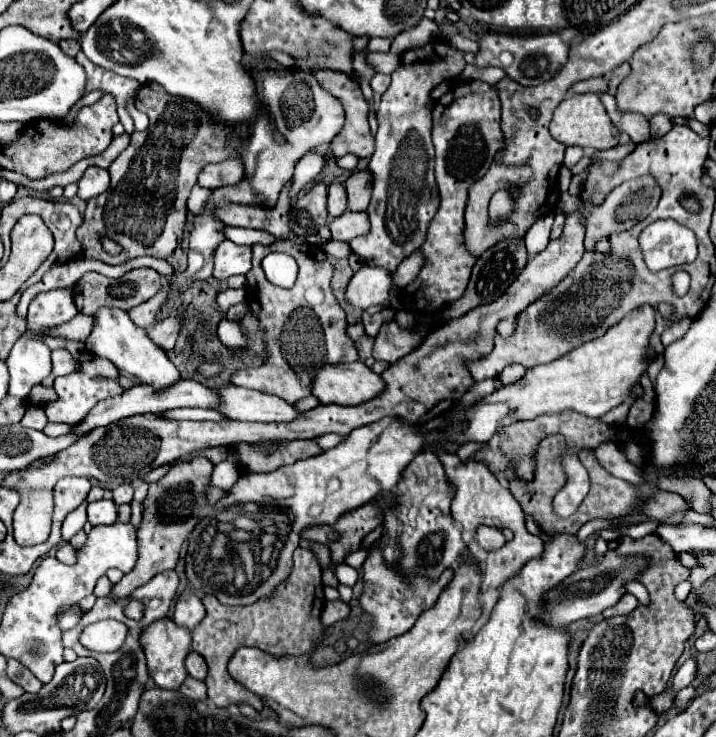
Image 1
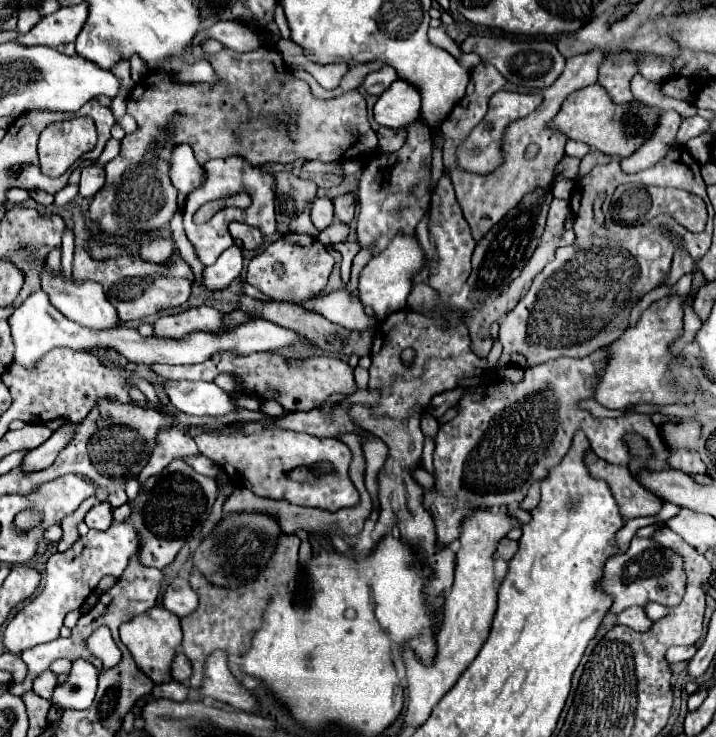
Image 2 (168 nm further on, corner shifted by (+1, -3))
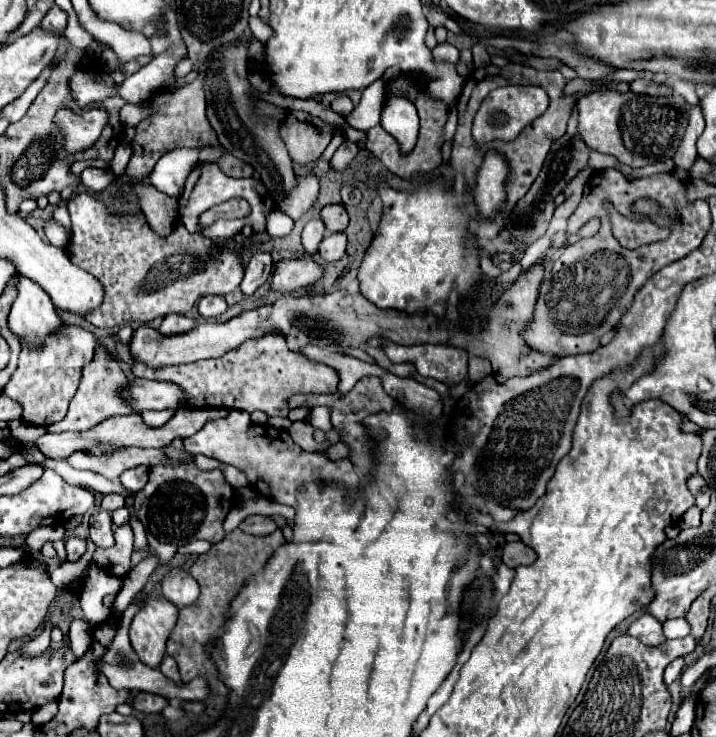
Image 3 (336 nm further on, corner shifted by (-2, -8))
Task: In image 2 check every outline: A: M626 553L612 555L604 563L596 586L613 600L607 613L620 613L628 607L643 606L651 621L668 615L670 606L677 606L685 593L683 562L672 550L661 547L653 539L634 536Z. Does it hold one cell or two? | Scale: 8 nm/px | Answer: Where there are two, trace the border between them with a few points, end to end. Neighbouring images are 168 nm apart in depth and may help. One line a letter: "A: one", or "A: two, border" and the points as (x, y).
A: two, border (642, 605), (649, 601), (655, 601), (664, 604), (668, 608)

